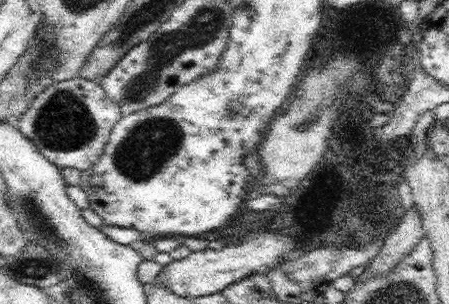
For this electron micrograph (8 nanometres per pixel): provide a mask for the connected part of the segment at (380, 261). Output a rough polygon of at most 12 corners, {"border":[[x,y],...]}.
{"border":[[423,211],[404,212],[395,231],[353,280],[353,288],[394,274],[426,236]]}

